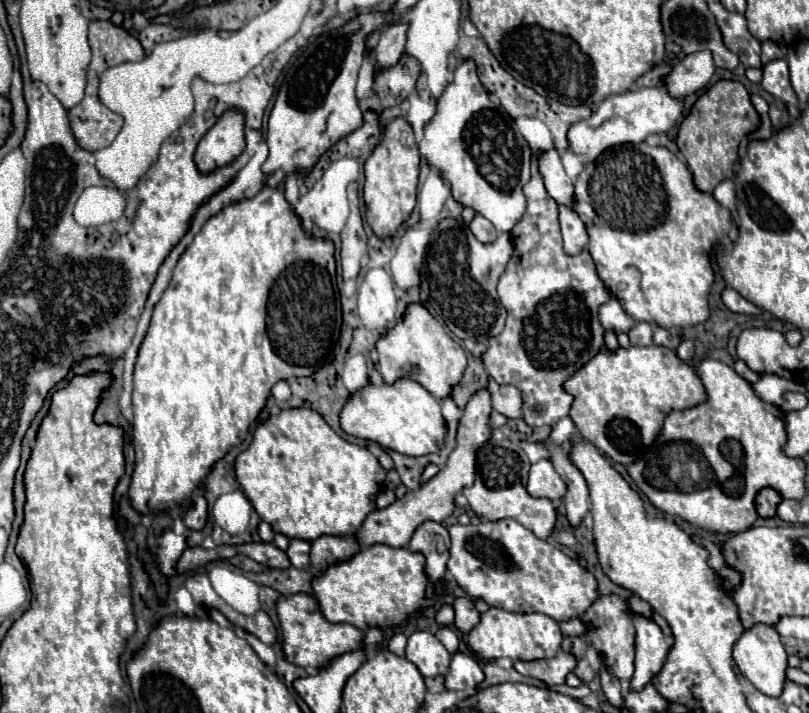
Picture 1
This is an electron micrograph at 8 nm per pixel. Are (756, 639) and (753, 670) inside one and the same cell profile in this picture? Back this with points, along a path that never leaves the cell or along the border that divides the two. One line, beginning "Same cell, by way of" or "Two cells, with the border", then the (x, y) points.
Same cell, by way of (757, 655)

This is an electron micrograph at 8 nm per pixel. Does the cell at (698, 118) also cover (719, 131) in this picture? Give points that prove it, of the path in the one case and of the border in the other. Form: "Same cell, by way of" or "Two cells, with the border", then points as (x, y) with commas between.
Same cell, by way of (708, 126)

